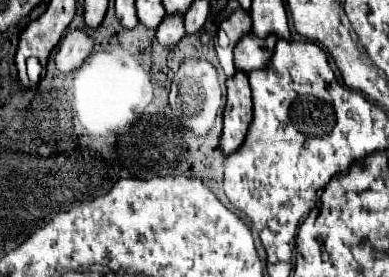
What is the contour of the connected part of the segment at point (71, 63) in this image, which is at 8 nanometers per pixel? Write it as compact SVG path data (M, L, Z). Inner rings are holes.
M72 30L68 32L62 42L60 48L54 56L56 68L62 74L70 74L74 70L78 70L82 66L82 62L88 58L90 50L92 50L94 40L84 32L84 30Z

